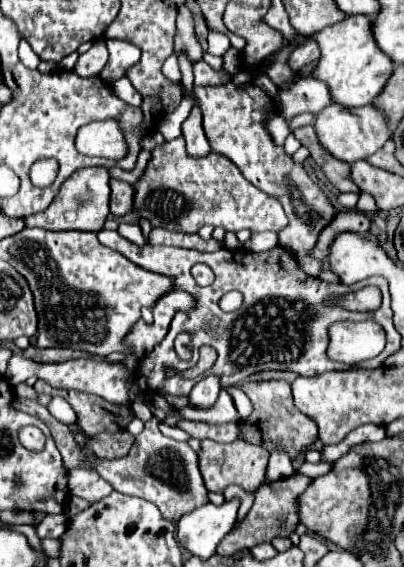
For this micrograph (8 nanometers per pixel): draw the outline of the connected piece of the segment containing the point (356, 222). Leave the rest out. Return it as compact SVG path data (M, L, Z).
M342 210L336 214L336 218L330 222L328 228L322 230L318 244L312 252L314 258L324 260L328 256L328 246L332 244L332 240L340 234L340 232L358 232L364 234L370 230L370 218L358 210Z

